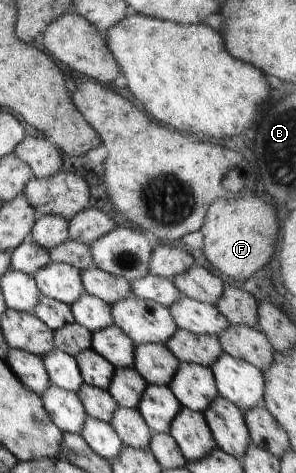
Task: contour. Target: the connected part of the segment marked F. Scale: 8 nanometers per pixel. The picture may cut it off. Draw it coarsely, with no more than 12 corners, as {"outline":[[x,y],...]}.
{"outline":[[258,197],[216,199],[202,251],[243,283],[278,243],[276,209]]}

